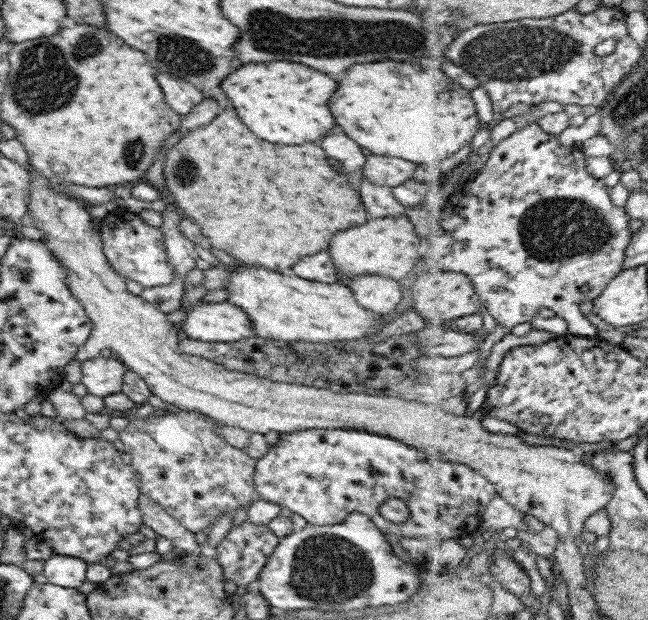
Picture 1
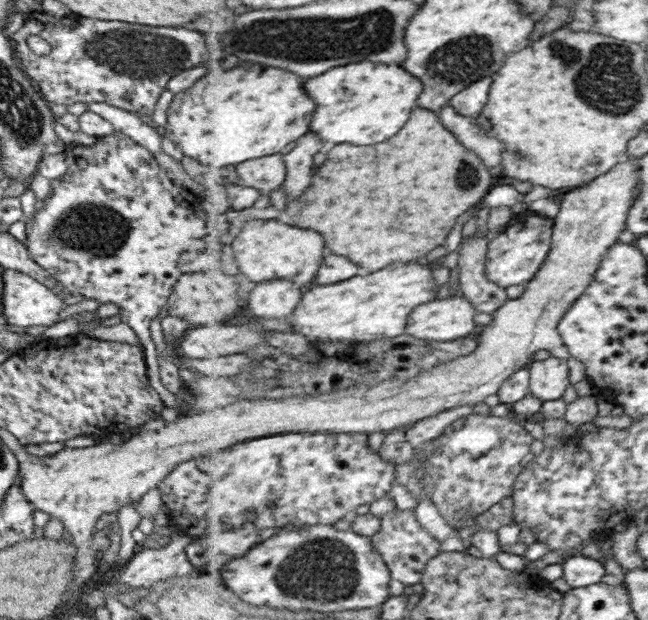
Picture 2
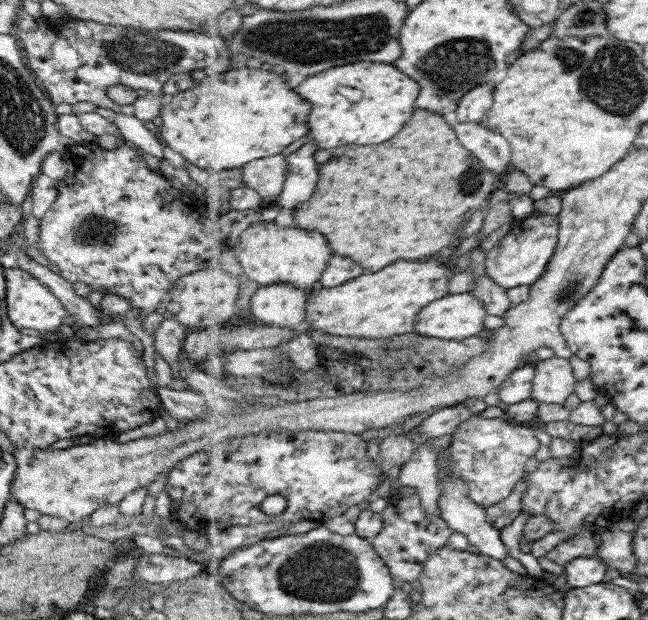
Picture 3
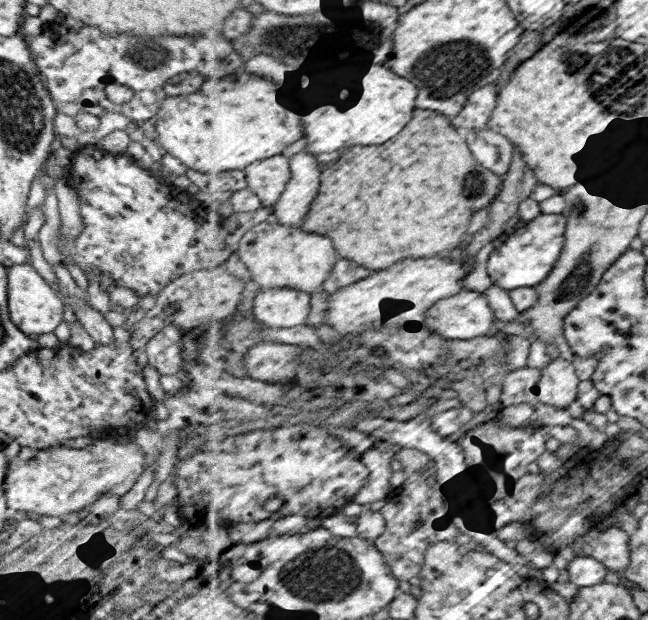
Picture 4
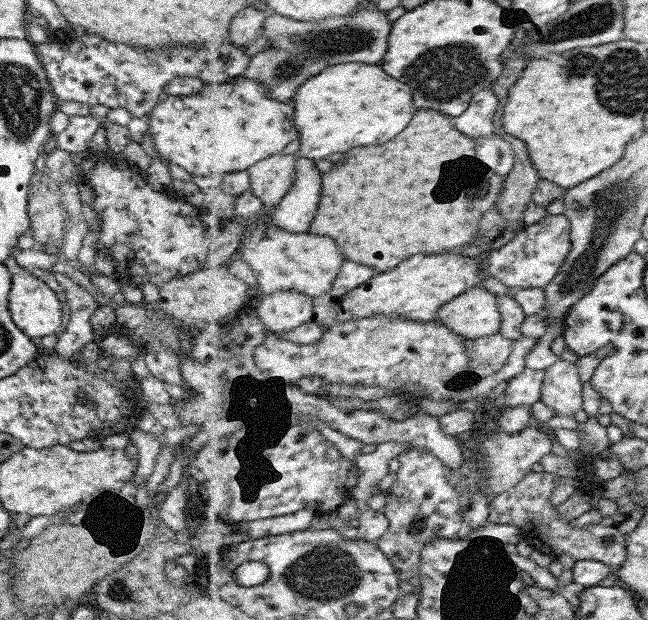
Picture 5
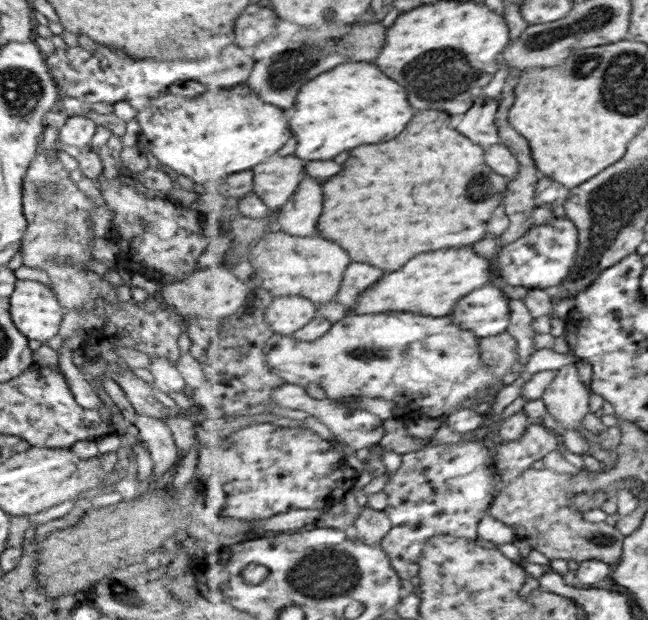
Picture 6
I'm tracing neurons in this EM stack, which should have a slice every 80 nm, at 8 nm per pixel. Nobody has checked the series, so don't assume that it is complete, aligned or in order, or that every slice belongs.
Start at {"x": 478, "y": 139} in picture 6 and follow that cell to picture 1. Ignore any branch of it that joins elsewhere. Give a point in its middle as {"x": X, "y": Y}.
{"x": 180, "y": 96}

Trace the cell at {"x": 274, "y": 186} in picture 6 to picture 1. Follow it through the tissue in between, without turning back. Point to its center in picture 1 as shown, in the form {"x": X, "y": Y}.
{"x": 388, "y": 172}

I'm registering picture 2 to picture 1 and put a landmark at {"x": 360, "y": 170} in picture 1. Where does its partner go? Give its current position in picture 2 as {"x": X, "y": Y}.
{"x": 287, "y": 170}

